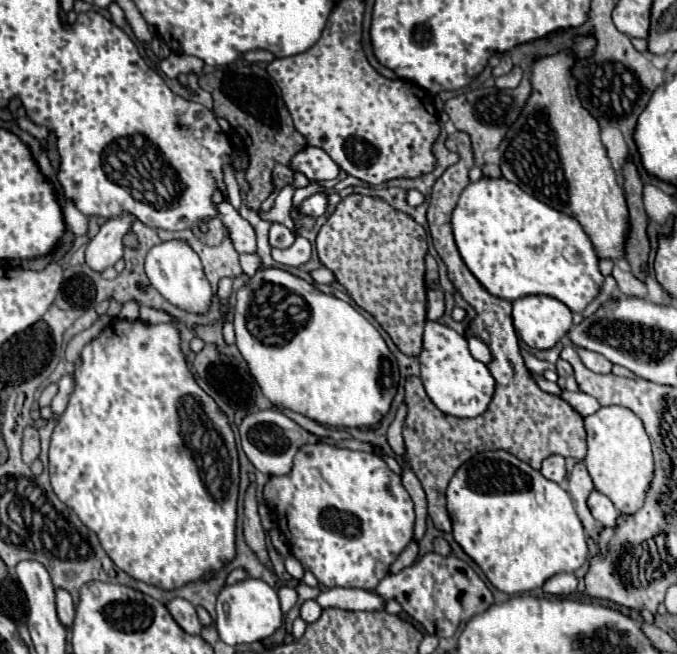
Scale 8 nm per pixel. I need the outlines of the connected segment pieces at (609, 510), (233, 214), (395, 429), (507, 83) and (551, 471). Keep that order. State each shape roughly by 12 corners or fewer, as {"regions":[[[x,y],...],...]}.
{"regions":[[[591,491],[587,507],[605,527],[613,527],[617,509],[607,495]],[[215,197],[225,227],[239,253],[257,253],[253,227]],[[401,403],[387,431],[387,441],[401,459],[405,443],[401,437],[407,405]],[[515,65],[507,75],[497,77],[499,89],[517,87],[521,81],[521,67]],[[549,455],[541,463],[543,477],[563,483],[565,461],[561,455]]]}

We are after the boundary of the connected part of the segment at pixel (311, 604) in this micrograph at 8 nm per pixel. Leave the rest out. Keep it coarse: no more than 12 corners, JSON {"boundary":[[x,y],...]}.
{"boundary":[[315,599],[301,605],[301,619],[313,623],[323,609]]}

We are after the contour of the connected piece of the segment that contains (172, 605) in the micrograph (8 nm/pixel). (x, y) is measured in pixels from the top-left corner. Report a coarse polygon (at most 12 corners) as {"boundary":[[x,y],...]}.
{"boundary":[[175,597],[169,613],[183,631],[201,633],[195,607]]}

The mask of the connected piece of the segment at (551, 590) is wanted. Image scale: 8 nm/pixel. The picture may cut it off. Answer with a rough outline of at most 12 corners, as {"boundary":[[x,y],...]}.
{"boundary":[[559,573],[543,583],[549,595],[565,597],[577,589],[573,573]]}

